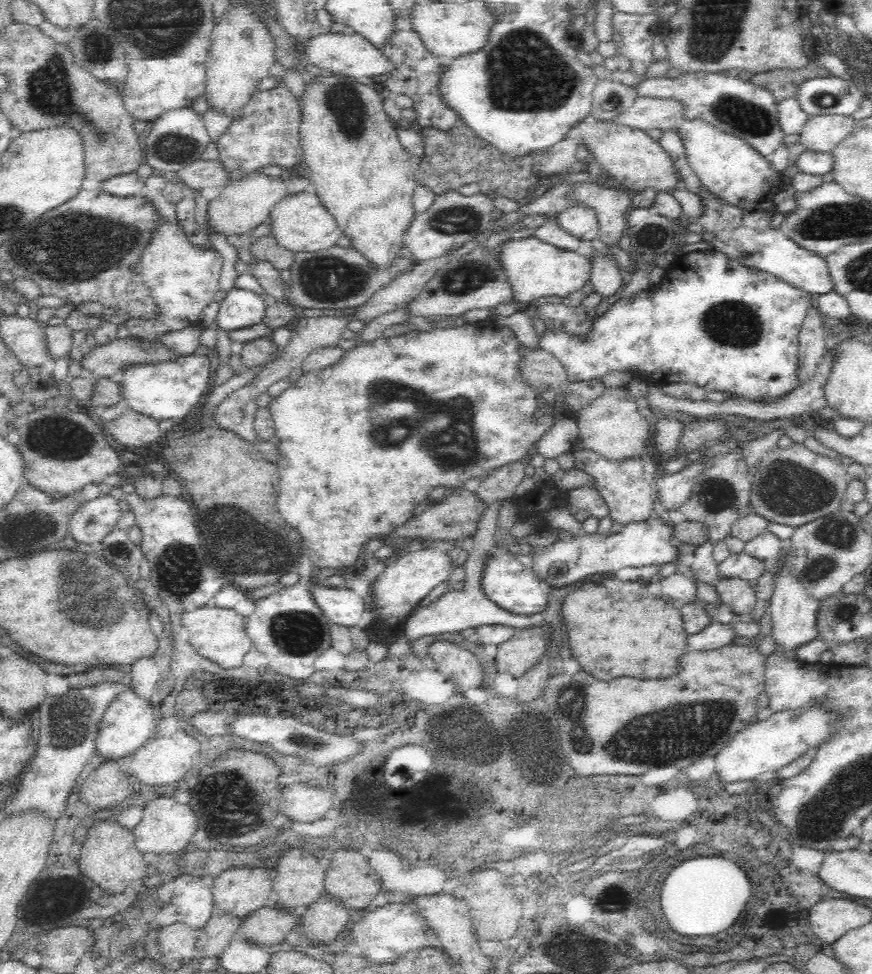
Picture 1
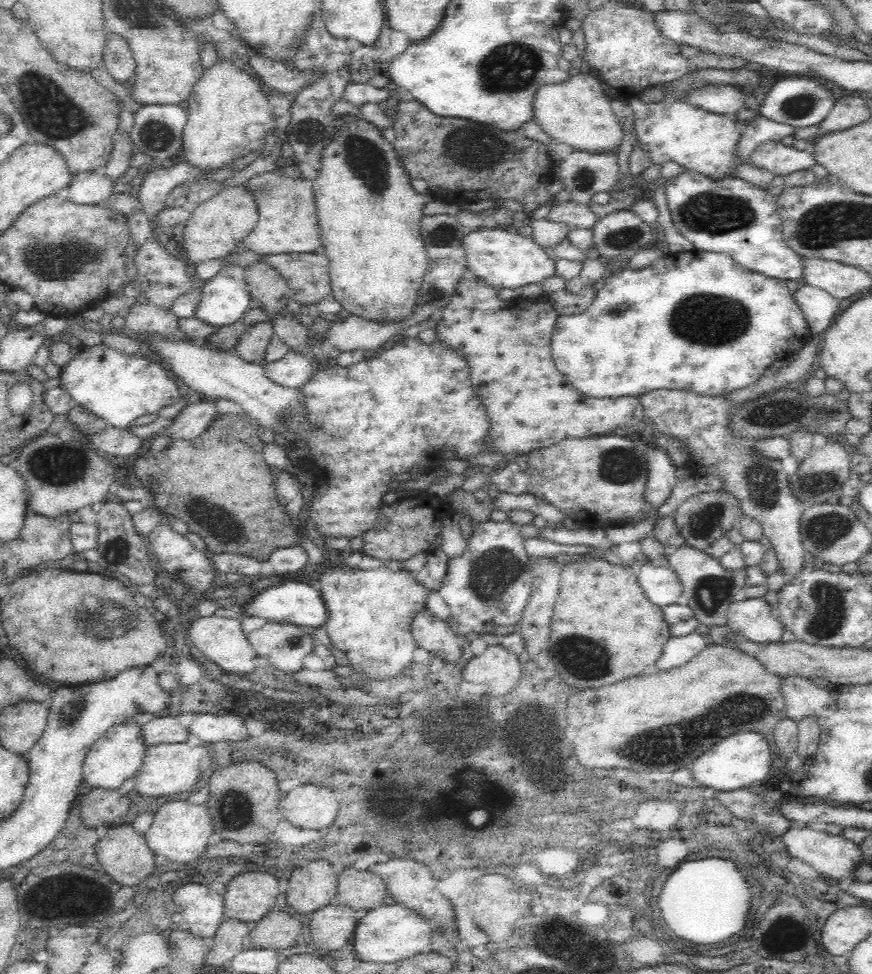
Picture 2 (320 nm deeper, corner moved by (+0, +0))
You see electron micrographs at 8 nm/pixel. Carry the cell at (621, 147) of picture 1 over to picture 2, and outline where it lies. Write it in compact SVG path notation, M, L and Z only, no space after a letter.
M578 73L562 84L550 84L540 88L534 100L534 120L553 141L564 142L575 150L590 154L617 154L626 133L612 111L610 101L611 97L604 93L600 81L596 80L592 73Z

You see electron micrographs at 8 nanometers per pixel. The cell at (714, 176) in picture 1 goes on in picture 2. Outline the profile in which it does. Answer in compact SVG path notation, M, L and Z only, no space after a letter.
M636 95L627 103L634 112L636 135L653 164L675 161L688 171L712 180L724 180L736 178L738 166L750 163L749 157L740 159L738 155L741 134L736 130L734 117L706 112L675 99L647 103L642 102L639 95Z

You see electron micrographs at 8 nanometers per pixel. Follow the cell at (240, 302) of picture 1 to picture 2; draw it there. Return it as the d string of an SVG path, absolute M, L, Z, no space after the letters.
M220 274L202 282L204 298L195 317L209 326L229 326L244 317L253 300L248 284Z

